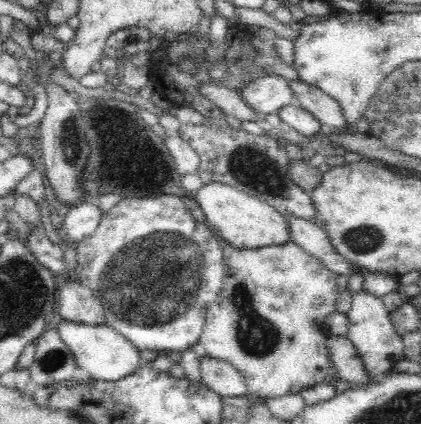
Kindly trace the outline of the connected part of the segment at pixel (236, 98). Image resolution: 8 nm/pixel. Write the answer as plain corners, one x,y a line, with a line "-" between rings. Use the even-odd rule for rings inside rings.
210,81
201,83
197,87
198,93
202,94
208,101
211,101
211,105
220,107
222,109
229,110
230,113
240,121
250,121
256,117
257,111
248,107
240,95
237,94
237,90
231,90
226,86
218,83
218,81

